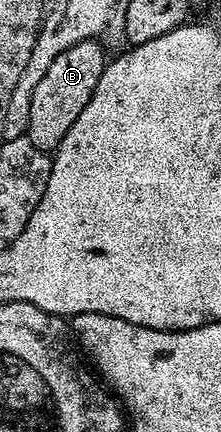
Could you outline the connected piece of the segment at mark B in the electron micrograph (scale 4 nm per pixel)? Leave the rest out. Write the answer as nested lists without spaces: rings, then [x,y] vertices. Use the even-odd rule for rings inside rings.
[[[98,39],[77,42],[65,50],[65,54],[57,54],[57,58],[53,58],[49,70],[45,70],[45,78],[41,78],[37,90],[33,90],[33,102],[29,102],[29,126],[25,135],[29,142],[33,142],[33,146],[37,146],[37,150],[51,154],[61,146],[61,138],[69,134],[69,126],[73,126],[81,110],[89,106],[89,98],[93,98],[93,90],[97,90],[97,82],[101,82],[101,74],[108,63],[104,45]]]

